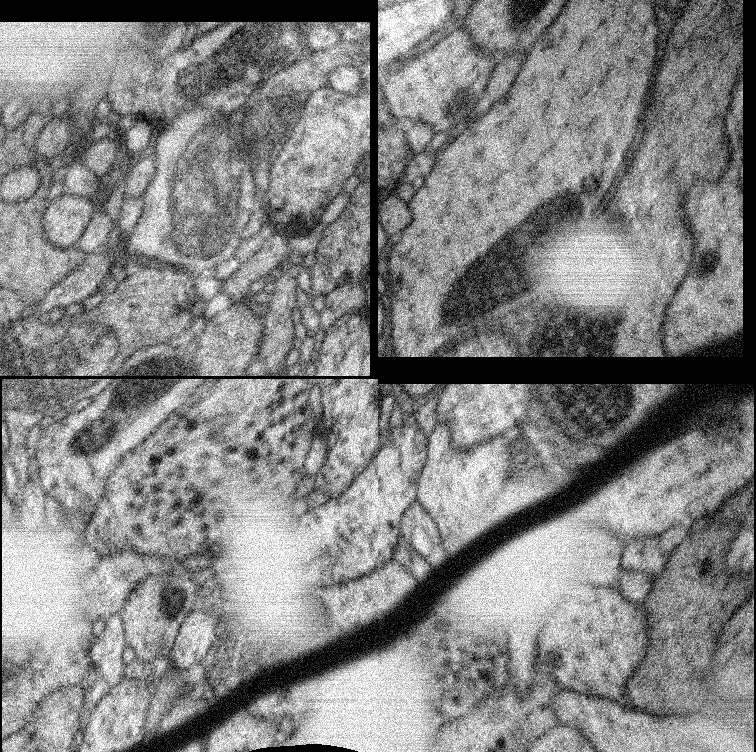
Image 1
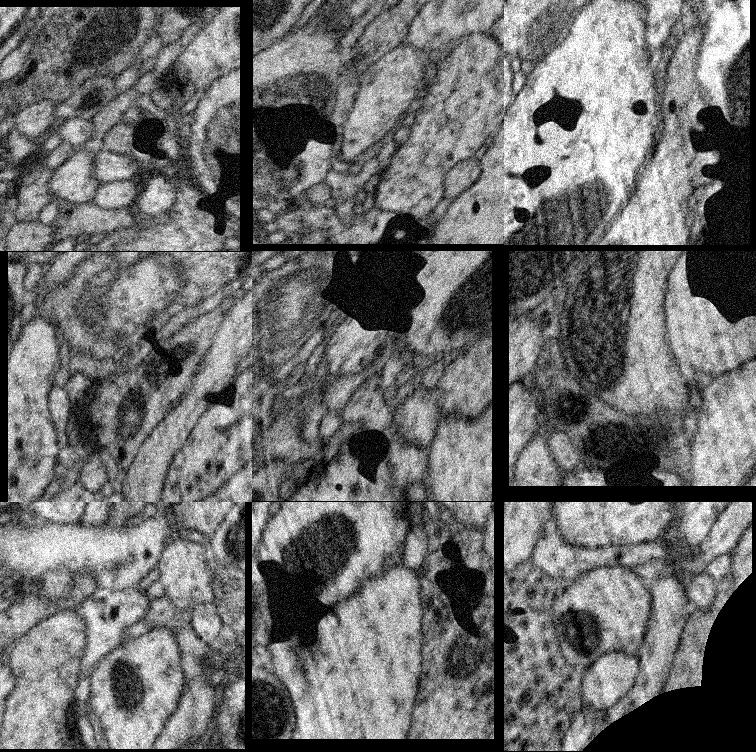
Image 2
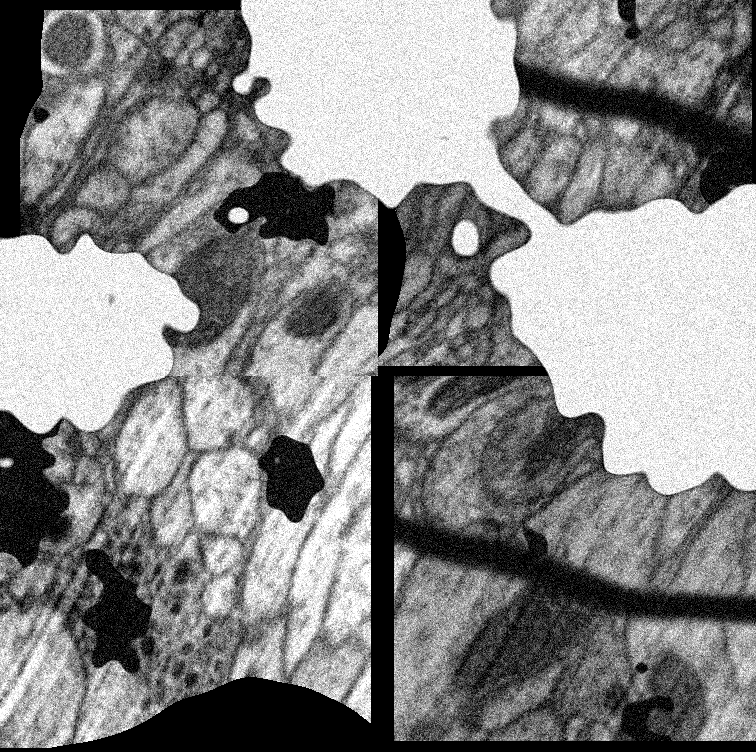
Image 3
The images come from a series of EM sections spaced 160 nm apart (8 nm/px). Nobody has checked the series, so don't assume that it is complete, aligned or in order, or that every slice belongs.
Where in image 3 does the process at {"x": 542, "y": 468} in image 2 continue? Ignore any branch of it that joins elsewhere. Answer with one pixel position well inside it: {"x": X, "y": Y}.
{"x": 172, "y": 517}

